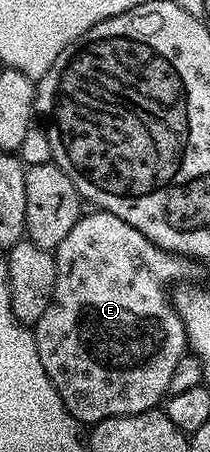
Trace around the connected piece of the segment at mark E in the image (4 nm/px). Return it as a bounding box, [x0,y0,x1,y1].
[33,209,189,424]

